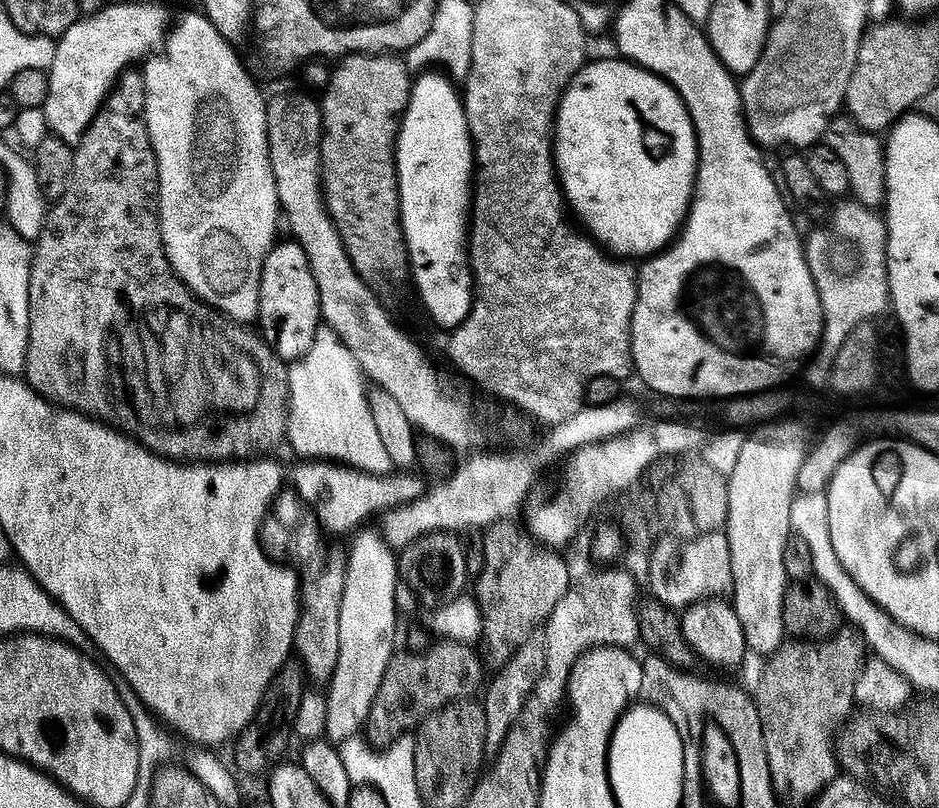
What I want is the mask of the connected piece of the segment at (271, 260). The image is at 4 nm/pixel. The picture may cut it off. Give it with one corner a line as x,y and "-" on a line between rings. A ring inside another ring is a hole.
291,238
282,240
273,243
262,266
258,328
281,360
291,362
301,360
306,350
310,350
322,317
318,286
314,282
310,262
306,262
306,250

